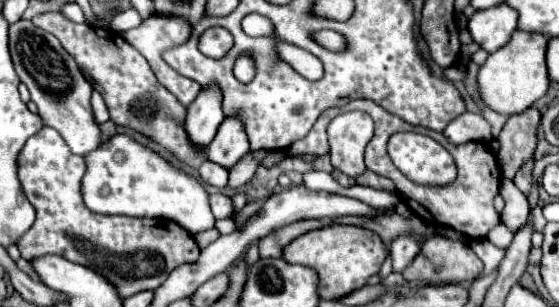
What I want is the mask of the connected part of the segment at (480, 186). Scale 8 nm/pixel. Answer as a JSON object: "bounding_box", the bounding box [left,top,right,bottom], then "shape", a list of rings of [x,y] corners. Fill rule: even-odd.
{"bounding_box":[351,101,501,239],"shape":[[[351,101],[351,107],[365,111],[371,115],[371,119],[375,121],[375,135],[367,145],[365,151],[365,165],[367,169],[375,171],[377,175],[383,175],[387,179],[391,179],[395,183],[397,193],[405,199],[405,203],[409,205],[409,209],[425,219],[427,223],[435,223],[435,225],[445,225],[451,227],[471,239],[479,239],[479,237],[487,237],[489,229],[495,227],[499,223],[499,213],[493,209],[493,197],[499,191],[499,181],[501,181],[501,169],[499,169],[499,161],[493,155],[491,149],[487,149],[487,143],[479,143],[479,141],[469,141],[463,145],[453,145],[445,139],[443,133],[425,129],[425,127],[413,127],[405,121],[401,121],[395,115],[389,115],[387,111],[383,111],[377,103],[373,101]],[[399,131],[413,131],[413,133],[421,133],[421,135],[429,135],[431,139],[435,139],[437,143],[441,143],[455,159],[457,165],[457,179],[453,183],[449,183],[447,187],[431,187],[431,185],[417,185],[411,179],[407,179],[389,159],[387,155],[387,139],[393,133]]]}

